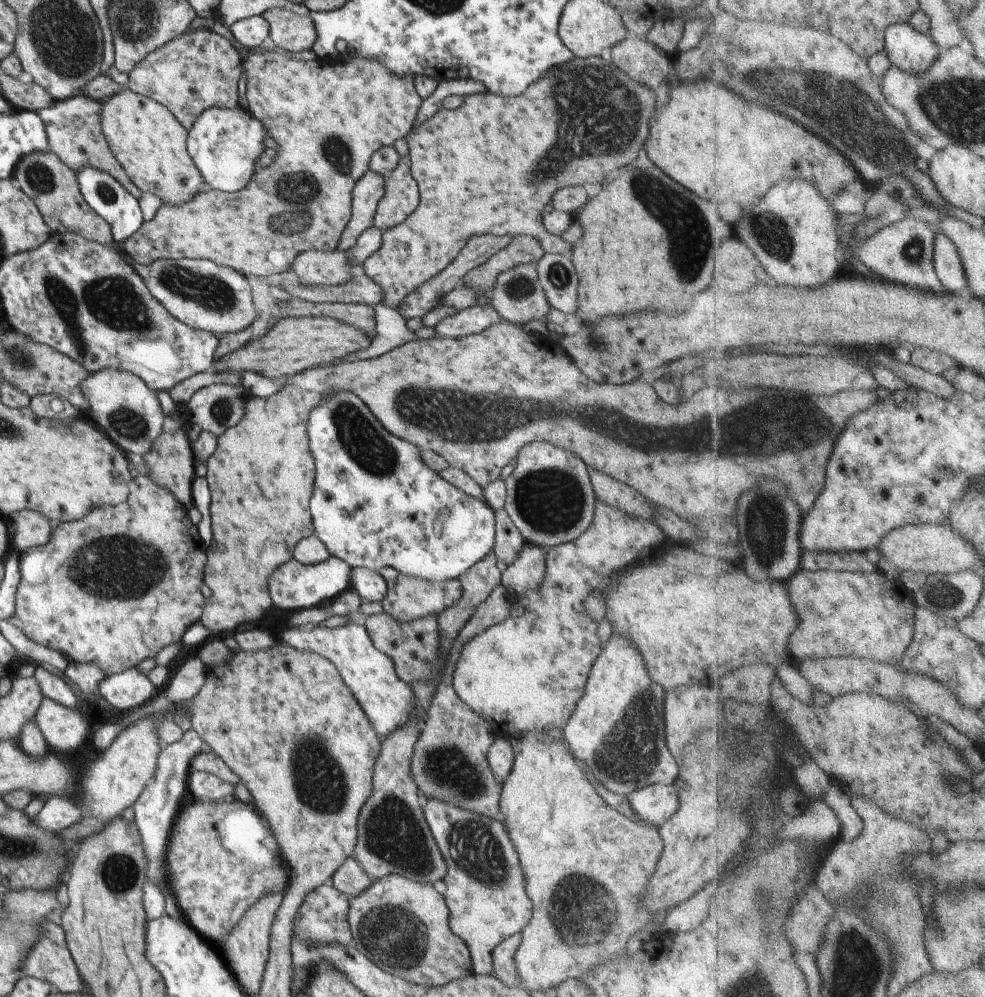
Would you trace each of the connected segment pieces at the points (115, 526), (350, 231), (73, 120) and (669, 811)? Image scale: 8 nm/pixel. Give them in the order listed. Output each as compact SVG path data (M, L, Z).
M140 472L137 478L133 478L129 484L128 496L116 507L95 509L84 518L76 521L68 521L53 525L50 540L39 547L29 548L19 555L20 582L16 590L16 612L10 618L10 624L20 628L22 632L40 646L52 648L56 652L62 652L68 656L72 663L98 664L106 674L124 672L132 667L137 667L146 658L156 656L162 648L168 644L181 642L182 635L187 628L202 618L204 614L205 599L202 596L200 586L204 584L204 572L208 564L207 547L200 539L198 529L190 521L188 511L178 504L178 500L168 488L158 488L152 484L148 476Z
M368 170L356 181L352 191L351 219L344 228L337 250L351 249L358 237L373 226L377 204L386 194L386 176Z
M78 94L64 100L55 101L50 108L38 110L38 116L42 118L44 128L48 138L49 148L64 164L68 165L75 173L80 172L82 168L98 168L110 176L114 176L132 196L139 199L143 194L136 188L136 185L128 178L128 174L122 164L114 158L112 150L102 132L100 126L100 110L102 110L102 101L94 100Z
M671 779L652 782L627 796L634 814L650 826L662 827L680 806L680 794Z

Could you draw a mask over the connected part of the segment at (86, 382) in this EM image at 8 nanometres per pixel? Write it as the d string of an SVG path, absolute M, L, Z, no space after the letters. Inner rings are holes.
M104 368L104 370L91 372L88 378L80 380L80 390L82 390L82 394L84 394L84 398L88 400L88 406L90 406L89 417L96 421L100 429L124 453L130 452L130 454L144 456L152 448L156 438L162 434L165 412L160 406L156 391L148 388L144 380L138 378L136 374L124 370L114 370L114 368Z

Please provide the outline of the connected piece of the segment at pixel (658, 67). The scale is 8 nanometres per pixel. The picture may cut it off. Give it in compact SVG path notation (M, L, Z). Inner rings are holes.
M634 34L625 37L622 42L611 48L612 64L626 72L632 80L658 86L664 78L672 74L669 55L660 52L658 48L648 44L646 40L638 40Z

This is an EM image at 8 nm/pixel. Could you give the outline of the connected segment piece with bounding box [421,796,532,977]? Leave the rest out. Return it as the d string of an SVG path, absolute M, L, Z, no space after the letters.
M428 796L422 797L421 805L448 868L441 891L450 910L450 930L468 946L474 974L494 977L494 948L516 932L521 933L532 916L532 900L526 892L518 852L498 820Z

